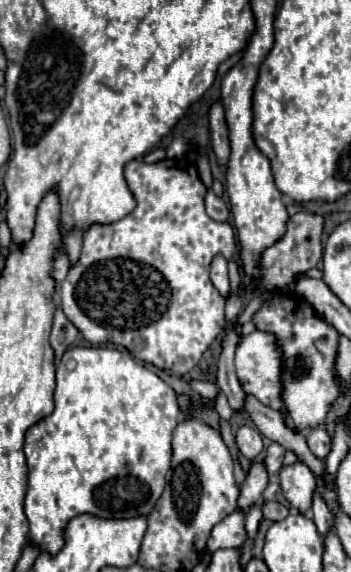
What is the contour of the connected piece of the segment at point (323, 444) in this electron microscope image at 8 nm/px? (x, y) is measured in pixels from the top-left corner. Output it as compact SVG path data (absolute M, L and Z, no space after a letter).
M315 427L307 431L307 445L313 455L317 455L319 459L325 459L331 449L331 437L323 427Z

